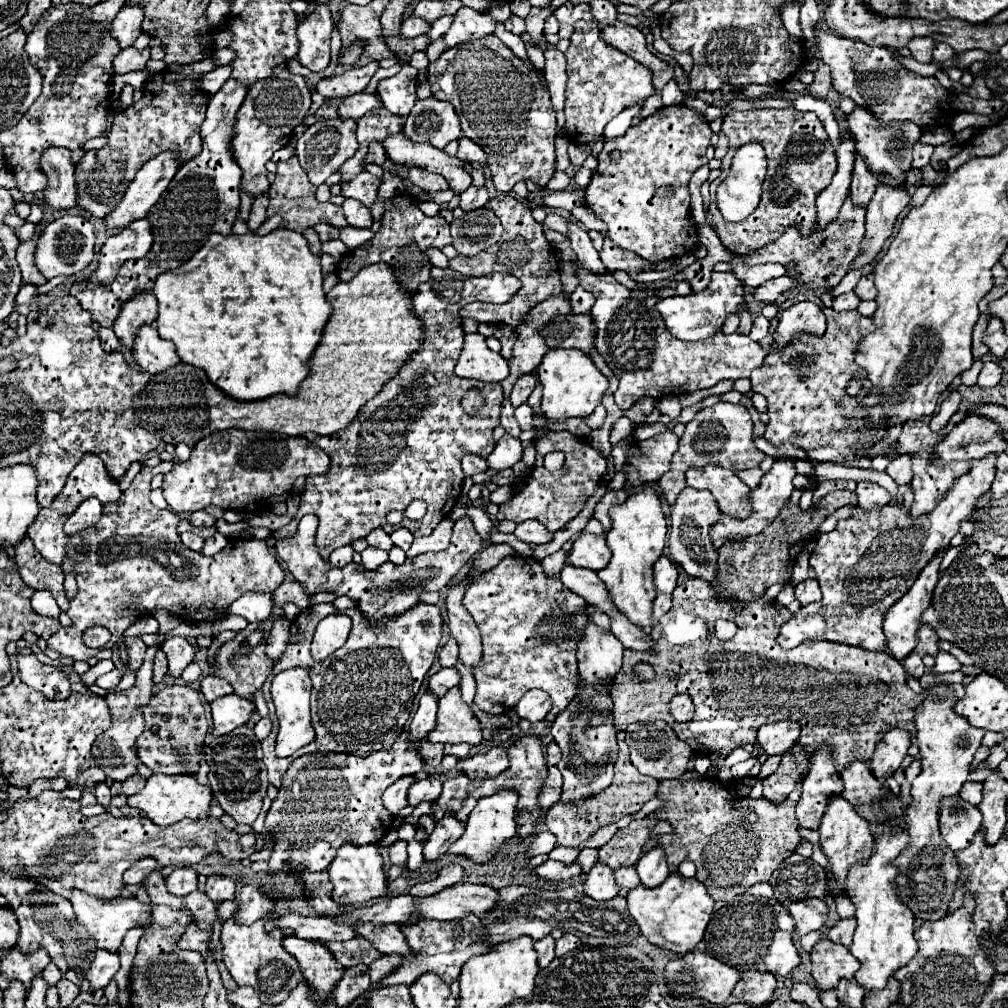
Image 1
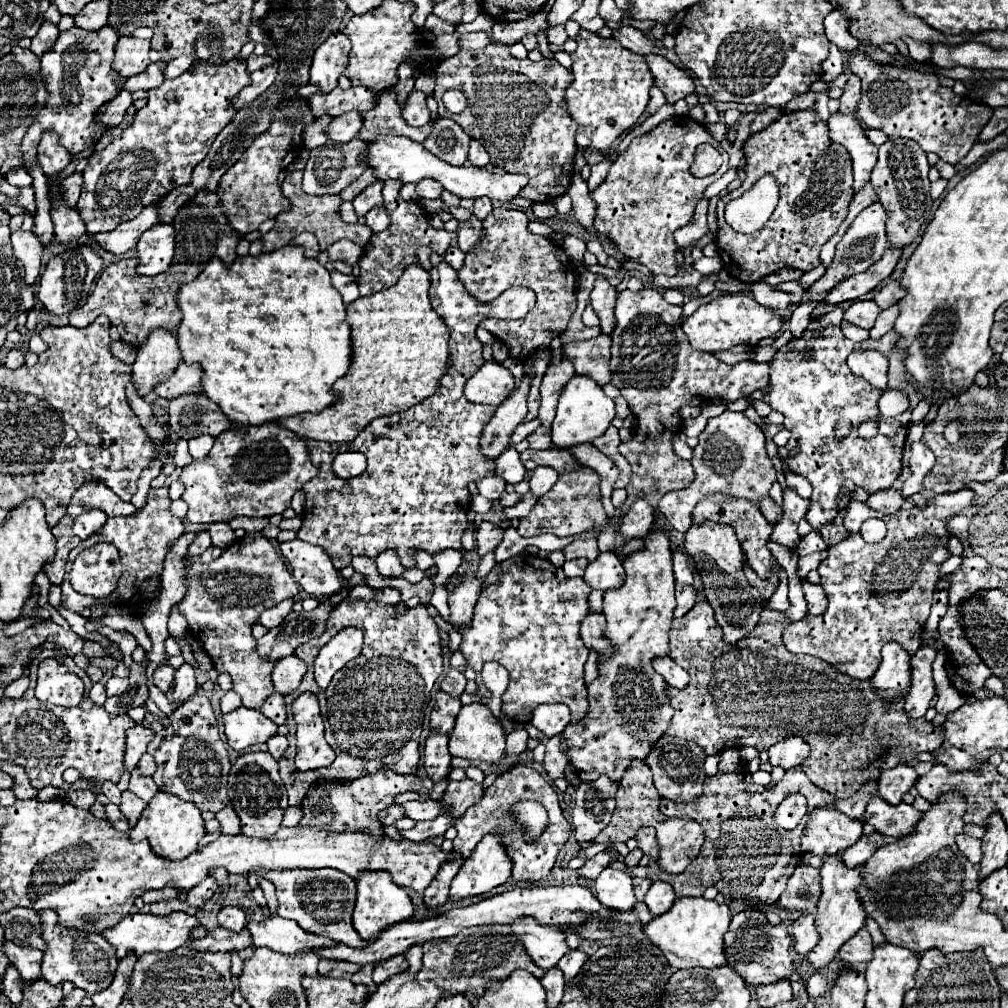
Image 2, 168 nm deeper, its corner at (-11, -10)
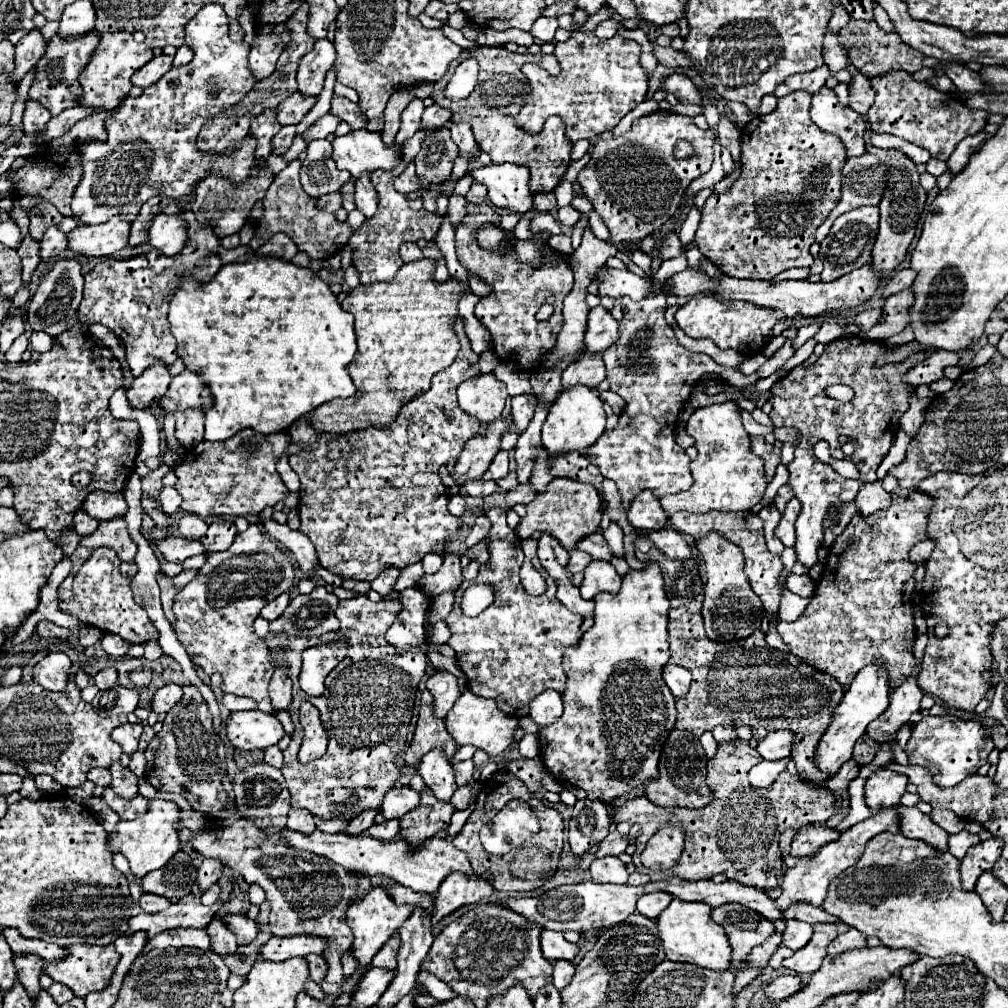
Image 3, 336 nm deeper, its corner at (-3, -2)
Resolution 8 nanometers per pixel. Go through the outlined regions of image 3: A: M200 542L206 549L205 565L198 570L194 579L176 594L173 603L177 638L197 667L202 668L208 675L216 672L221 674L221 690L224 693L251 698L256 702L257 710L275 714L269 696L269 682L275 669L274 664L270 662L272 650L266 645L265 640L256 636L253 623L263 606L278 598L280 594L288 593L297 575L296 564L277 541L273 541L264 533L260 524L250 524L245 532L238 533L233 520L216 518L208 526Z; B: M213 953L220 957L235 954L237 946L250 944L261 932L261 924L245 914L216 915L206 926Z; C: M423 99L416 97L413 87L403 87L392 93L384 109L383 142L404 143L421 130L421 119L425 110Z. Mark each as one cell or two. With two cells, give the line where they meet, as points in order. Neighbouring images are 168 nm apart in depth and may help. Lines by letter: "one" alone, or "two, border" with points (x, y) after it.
A: two, border (237, 532), (226, 549), (206, 553)
B: two, border (222, 917), (222, 921), (231, 930), (239, 944)
C: two, border (415, 97), (403, 108), (400, 114), (400, 124), (395, 134), (395, 140)

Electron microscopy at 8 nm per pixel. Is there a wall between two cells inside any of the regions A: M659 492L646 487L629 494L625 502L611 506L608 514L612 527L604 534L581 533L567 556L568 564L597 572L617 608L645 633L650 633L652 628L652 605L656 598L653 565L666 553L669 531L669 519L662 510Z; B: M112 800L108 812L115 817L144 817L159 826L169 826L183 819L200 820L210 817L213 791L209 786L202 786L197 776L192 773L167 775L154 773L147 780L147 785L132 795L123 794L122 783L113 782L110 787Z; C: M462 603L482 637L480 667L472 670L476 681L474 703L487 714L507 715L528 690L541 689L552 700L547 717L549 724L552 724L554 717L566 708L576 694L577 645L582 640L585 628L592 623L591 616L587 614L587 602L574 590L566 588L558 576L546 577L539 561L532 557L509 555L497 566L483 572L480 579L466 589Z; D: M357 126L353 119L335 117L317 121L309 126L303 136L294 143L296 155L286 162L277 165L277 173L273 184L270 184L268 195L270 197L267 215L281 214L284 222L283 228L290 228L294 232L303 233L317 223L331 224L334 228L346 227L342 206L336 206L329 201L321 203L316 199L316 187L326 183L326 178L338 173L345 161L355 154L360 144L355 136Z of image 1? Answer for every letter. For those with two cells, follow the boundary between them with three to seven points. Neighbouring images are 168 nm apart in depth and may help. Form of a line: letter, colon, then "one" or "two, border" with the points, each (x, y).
A: two, border (606, 533), (605, 542), (611, 555), (608, 562), (597, 572)
B: two, border (128, 795), (126, 801), (131, 806), (140, 809), (145, 815)
C: one
D: two, border (296, 155), (306, 176), (316, 186)

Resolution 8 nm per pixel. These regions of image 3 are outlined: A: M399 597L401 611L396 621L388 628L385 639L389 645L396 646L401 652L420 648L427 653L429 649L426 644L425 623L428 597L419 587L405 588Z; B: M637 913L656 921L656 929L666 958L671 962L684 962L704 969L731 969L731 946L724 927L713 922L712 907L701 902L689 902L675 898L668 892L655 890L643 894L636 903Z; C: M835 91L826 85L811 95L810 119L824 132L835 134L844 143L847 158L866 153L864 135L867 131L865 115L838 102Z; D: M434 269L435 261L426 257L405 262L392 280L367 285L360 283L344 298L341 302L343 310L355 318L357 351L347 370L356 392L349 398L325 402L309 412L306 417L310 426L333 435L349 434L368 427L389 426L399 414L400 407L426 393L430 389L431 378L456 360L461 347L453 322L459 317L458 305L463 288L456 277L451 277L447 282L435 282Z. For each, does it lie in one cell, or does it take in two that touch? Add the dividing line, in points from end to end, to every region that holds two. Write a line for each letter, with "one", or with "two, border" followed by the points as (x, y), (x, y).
A: one
B: two, border (672, 896), (667, 905), (654, 919)
C: one
D: one

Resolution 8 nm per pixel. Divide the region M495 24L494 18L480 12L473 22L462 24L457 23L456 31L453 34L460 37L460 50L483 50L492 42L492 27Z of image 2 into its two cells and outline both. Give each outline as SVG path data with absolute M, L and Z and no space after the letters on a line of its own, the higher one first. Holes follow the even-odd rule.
M482 11L473 22L466 24L457 23L456 31L454 31L453 34L456 34L458 37L462 37L463 35L471 32L482 31L486 32L487 36L492 37L492 27L494 24L494 18L488 15L488 13L485 13L485 11Z
M471 32L460 37L460 50L483 50L490 42L491 38L486 32Z

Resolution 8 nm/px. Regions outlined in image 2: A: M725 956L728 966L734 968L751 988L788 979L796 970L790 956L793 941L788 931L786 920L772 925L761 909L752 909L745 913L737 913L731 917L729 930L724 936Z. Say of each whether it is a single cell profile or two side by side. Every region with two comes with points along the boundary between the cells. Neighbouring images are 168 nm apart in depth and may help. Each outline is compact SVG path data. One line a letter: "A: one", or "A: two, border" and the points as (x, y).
A: one

